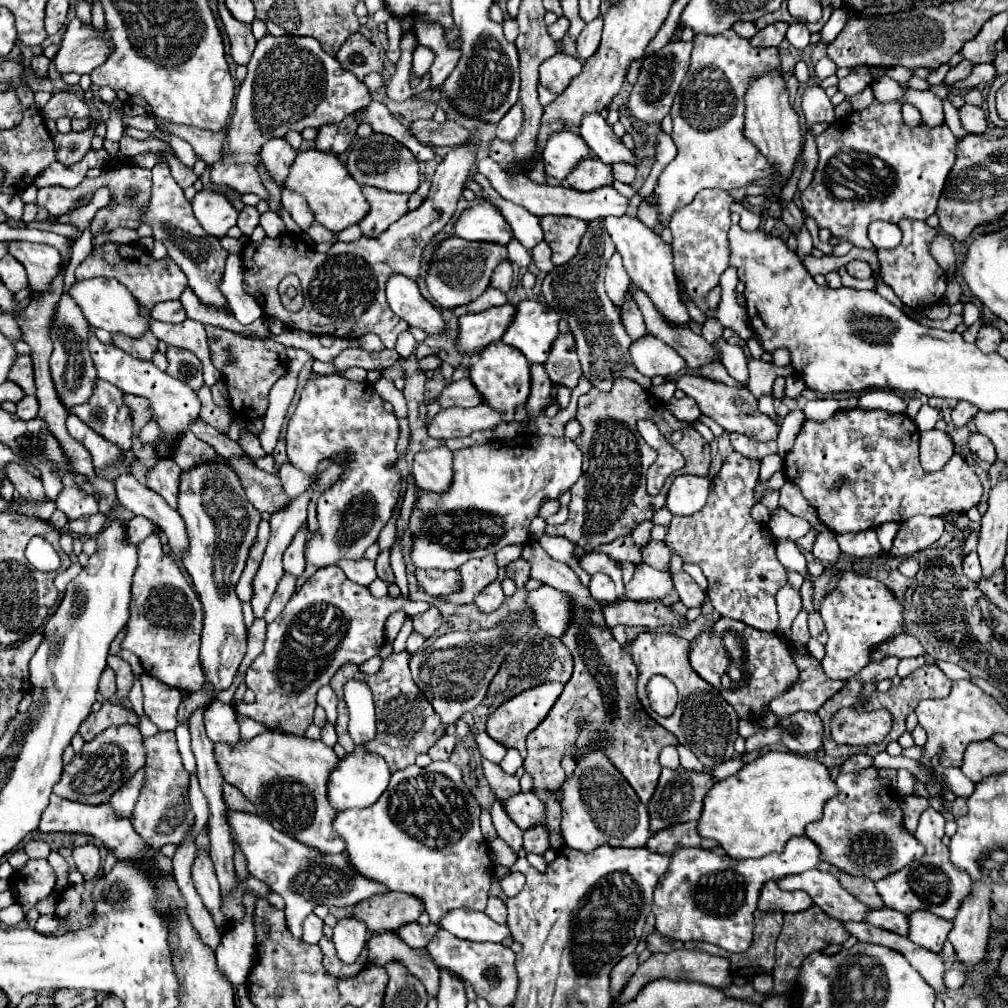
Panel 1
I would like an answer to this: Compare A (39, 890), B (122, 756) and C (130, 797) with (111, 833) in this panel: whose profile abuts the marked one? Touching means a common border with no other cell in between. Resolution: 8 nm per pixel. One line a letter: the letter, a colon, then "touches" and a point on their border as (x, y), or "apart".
A: apart
B: touches (78, 801)
C: touches (115, 813)

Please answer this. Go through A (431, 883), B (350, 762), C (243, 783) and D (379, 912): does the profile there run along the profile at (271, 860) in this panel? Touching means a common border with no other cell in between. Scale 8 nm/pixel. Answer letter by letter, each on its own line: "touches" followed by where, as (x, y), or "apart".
A: touches (363, 875)
B: apart
C: touches (294, 837)
D: touches (372, 895)

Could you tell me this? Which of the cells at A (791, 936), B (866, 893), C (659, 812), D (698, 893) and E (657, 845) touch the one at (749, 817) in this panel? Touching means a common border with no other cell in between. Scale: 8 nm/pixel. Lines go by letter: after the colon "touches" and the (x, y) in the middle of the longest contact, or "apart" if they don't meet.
A: apart
B: apart
C: touches (703, 799)
D: touches (763, 855)
E: touches (704, 836)

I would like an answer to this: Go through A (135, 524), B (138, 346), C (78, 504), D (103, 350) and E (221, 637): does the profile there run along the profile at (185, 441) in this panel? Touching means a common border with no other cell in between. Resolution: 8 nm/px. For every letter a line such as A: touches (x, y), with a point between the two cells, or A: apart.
A: apart
B: apart
C: apart
D: touches (176, 440)
E: touches (200, 462)

